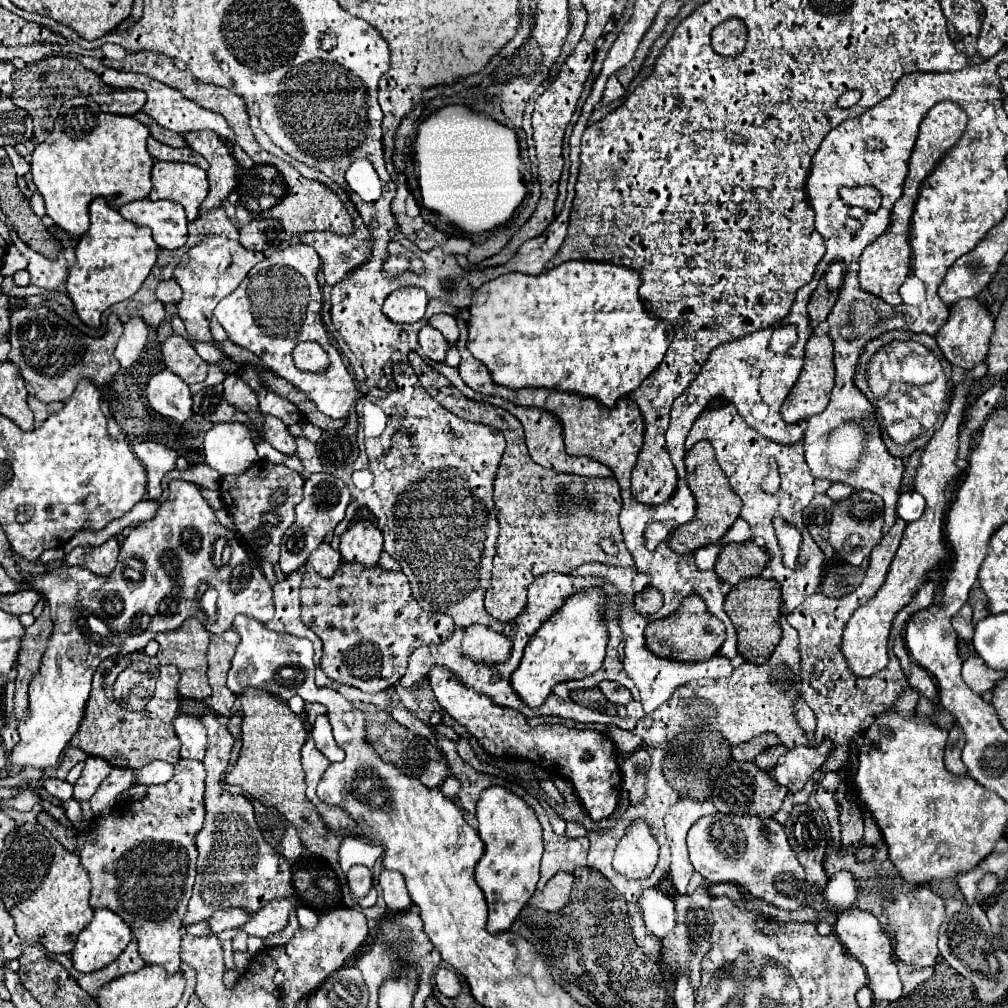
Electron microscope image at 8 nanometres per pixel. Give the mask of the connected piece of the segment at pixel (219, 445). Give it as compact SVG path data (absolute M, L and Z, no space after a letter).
M242 422L214 424L204 438L206 464L226 474L242 474L259 458L250 430Z

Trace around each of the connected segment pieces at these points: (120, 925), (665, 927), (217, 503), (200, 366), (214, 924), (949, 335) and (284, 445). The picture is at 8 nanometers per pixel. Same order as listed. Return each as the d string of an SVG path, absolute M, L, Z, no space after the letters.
M96 908L92 922L80 932L70 958L80 972L94 972L112 964L132 940L128 924L108 908Z
M650 888L640 896L638 904L642 908L646 928L656 938L664 938L672 932L676 924L676 910L674 910L674 902L668 896L664 896L656 888Z
M201 488L200 492L214 510L218 510L224 507L224 503L222 502L222 497L219 490Z
M172 334L168 340L164 340L160 344L160 348L162 348L166 368L170 372L178 374L180 378L184 378L184 382L192 384L192 382L206 380L208 364L198 356L198 352L190 344L190 340L186 340L178 334Z
M226 908L226 910L218 910L208 918L208 924L212 928L214 934L220 934L224 930L230 928L240 928L250 920L250 912L244 912L244 908Z
M962 298L950 306L950 318L944 324L944 328L940 328L940 332L936 334L936 342L942 354L950 360L950 364L970 370L974 364L986 358L992 332L994 332L992 312L984 304L980 304L976 298Z
M262 416L262 438L274 446L276 450L284 452L284 454L294 454L296 452L296 442L290 436L288 428L282 424L282 420L274 418L274 416Z

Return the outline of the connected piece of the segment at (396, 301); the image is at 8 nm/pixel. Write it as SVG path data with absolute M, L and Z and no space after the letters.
M408 286L408 288L398 288L388 296L382 306L382 312L392 322L410 324L410 322L418 322L424 318L426 304L428 304L426 292L422 288Z

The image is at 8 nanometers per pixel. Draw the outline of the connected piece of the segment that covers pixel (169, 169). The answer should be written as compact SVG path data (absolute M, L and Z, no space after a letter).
M154 160L150 200L172 200L184 206L188 220L198 216L200 204L208 194L206 172L194 164Z

